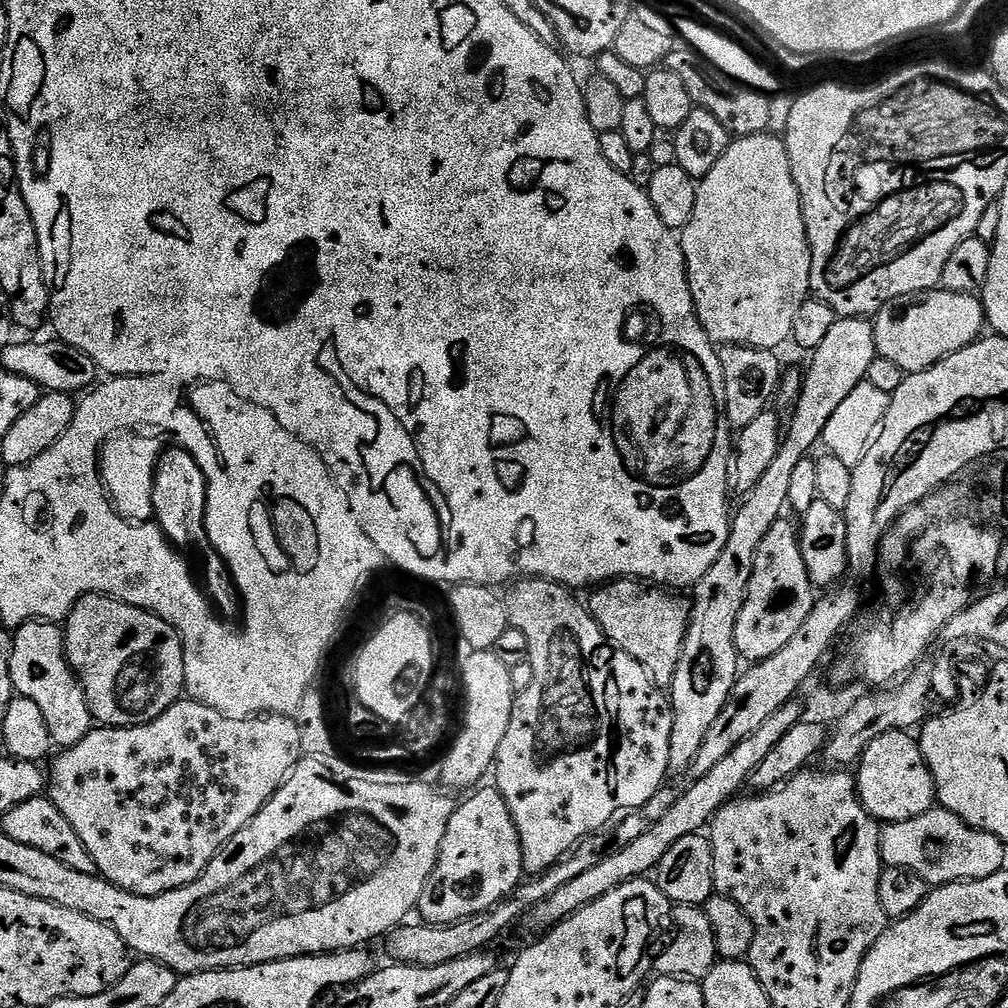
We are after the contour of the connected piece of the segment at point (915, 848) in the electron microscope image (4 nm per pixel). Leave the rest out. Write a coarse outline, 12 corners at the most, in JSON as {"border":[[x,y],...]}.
{"border":[[933,806],[885,823],[880,855],[929,878],[980,880],[1005,841]]}

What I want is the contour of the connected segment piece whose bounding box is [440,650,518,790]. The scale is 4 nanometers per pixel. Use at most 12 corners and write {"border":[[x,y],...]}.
{"border":[[499,651],[464,660],[464,729],[443,783],[479,785],[495,765],[518,695]]}

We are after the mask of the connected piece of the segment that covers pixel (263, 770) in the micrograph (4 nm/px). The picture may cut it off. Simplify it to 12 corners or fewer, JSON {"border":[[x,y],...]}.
{"border":[[181,698],[96,726],[52,800],[99,875],[204,873],[302,755],[288,714]]}

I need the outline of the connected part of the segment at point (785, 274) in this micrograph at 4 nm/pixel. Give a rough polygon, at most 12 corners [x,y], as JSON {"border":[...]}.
{"border":[[779,135],[696,185],[680,245],[713,344],[779,349],[812,251]]}

